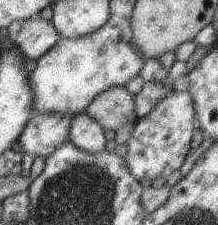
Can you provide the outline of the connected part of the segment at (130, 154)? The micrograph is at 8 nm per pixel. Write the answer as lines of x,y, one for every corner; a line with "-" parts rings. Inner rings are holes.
189,91
183,93
167,93
147,115
135,121
135,127
131,131
129,141
125,143
125,165
129,173
137,181
153,181
155,185
163,183
173,171
179,171
183,165
187,153
191,151
191,139
193,131
197,129
195,123
195,107
193,107
193,97

